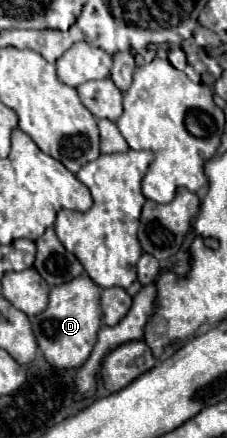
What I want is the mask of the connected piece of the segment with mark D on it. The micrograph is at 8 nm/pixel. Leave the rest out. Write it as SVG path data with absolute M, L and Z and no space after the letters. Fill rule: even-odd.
M82 274L66 284L54 286L50 290L48 308L32 318L32 330L38 340L44 358L54 368L80 368L96 342L96 332L102 326L102 308L100 308L100 288L90 280L88 274Z

